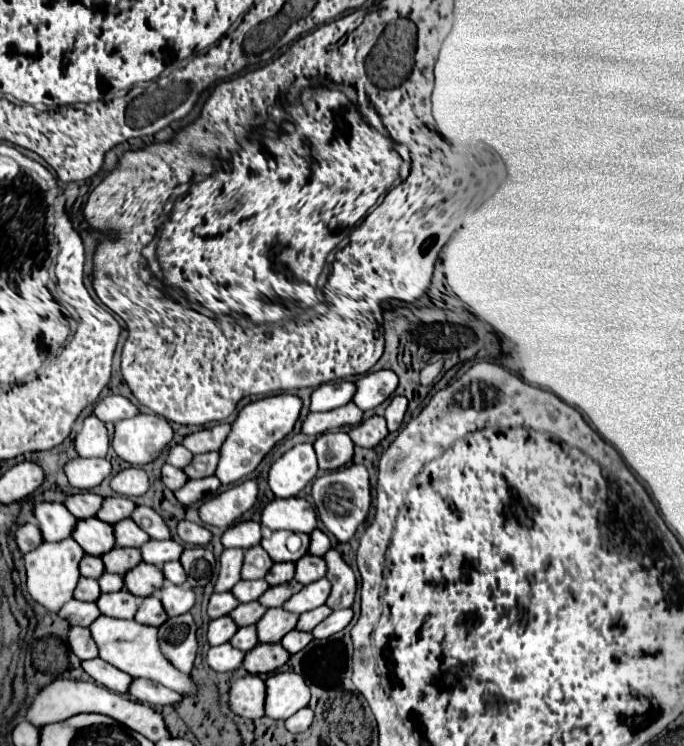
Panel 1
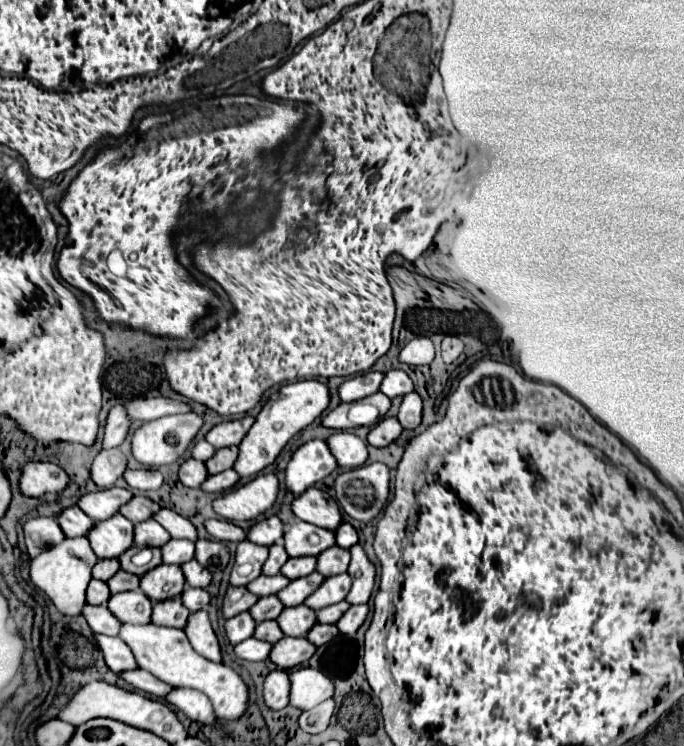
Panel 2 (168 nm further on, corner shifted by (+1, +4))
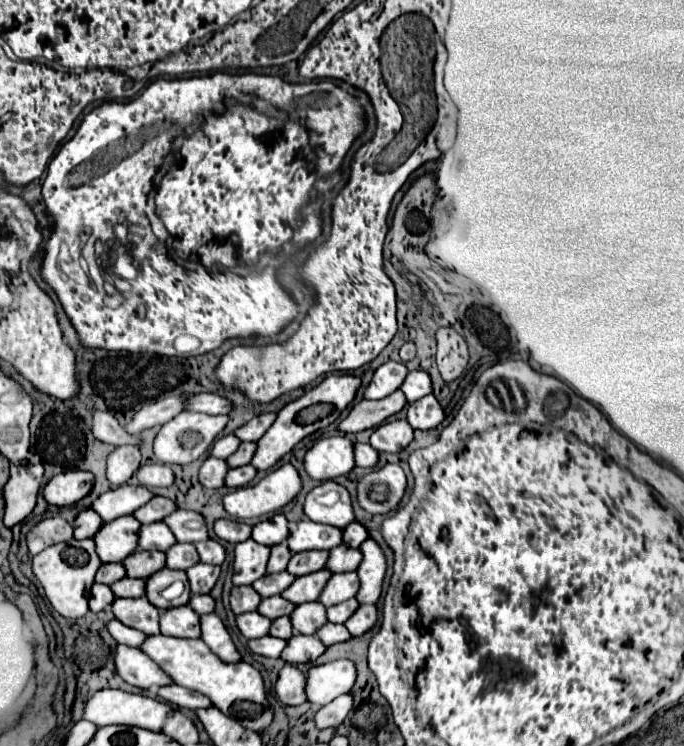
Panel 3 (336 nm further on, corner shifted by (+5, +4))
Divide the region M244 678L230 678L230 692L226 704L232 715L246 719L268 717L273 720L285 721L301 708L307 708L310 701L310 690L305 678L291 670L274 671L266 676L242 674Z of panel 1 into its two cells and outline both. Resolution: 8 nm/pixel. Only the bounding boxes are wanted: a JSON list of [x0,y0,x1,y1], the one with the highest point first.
[[264,670,310,721],[226,674,264,719]]

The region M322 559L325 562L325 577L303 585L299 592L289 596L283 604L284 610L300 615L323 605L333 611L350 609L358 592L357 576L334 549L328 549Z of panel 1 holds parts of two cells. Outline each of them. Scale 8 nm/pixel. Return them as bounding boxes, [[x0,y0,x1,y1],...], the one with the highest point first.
[[322,549,358,611],[284,577,331,615]]

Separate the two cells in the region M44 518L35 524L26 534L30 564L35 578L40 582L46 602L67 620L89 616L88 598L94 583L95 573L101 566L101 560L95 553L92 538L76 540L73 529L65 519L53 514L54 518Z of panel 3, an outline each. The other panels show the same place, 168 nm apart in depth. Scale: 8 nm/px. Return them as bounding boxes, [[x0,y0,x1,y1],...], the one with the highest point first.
[[26,513,74,558],[30,538,101,620]]

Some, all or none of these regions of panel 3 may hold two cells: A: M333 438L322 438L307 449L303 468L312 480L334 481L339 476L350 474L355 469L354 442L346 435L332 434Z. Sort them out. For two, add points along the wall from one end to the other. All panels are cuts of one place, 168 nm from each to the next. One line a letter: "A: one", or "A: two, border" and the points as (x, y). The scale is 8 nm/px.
A: one

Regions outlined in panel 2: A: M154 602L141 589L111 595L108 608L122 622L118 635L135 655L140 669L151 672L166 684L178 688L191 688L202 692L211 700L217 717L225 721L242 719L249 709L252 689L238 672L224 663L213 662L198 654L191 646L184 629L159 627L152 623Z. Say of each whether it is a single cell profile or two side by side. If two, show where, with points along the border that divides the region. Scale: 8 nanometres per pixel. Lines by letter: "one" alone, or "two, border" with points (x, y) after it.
A: two, border (122, 623), (137, 624), (151, 623)

